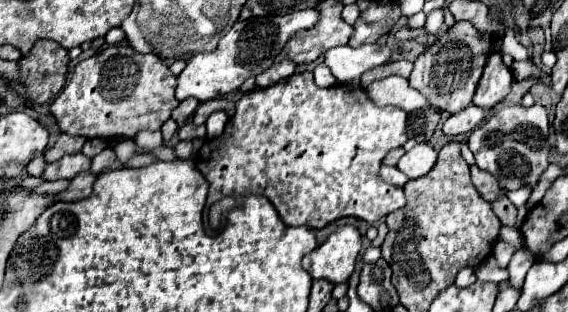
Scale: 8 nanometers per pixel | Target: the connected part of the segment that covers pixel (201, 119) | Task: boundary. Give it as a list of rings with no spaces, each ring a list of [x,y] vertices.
[[[209,100],[209,102],[203,102],[203,104],[199,104],[199,108],[195,110],[195,116],[193,116],[193,124],[205,124],[205,120],[207,120],[207,116],[211,114],[211,112],[215,112],[215,110],[219,110],[219,102],[217,100]]]

